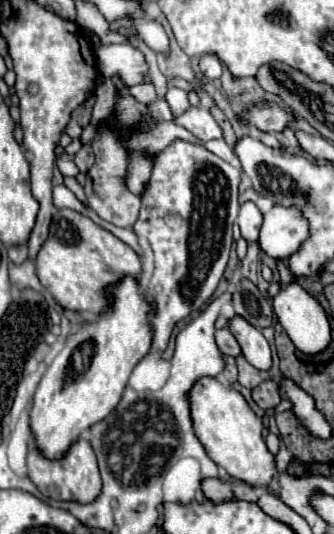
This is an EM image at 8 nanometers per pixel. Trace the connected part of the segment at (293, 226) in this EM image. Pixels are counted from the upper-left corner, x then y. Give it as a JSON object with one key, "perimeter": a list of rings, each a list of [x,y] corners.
{"perimeter":[[[273,206],[263,220],[259,246],[271,258],[289,258],[309,238],[309,220],[297,206]]]}

